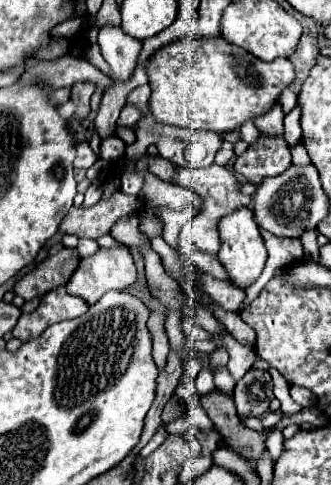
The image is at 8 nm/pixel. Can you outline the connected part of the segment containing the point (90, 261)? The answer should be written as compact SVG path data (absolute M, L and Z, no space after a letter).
M126 245L116 247L116 249L104 249L102 247L92 257L86 257L86 259L80 261L78 269L74 271L74 275L66 283L66 291L70 295L82 297L88 305L94 305L104 293L108 293L108 291L124 291L134 281L136 281L136 267L134 267L130 249Z

